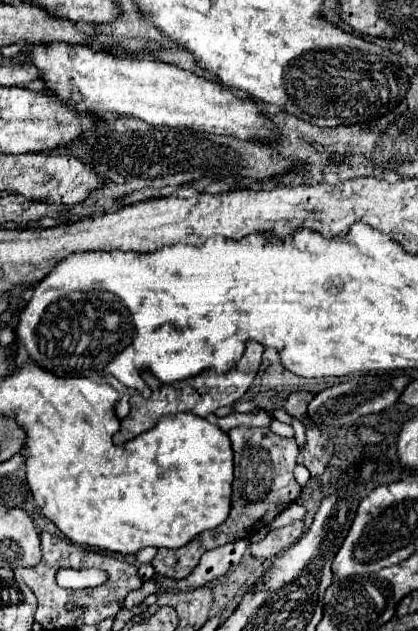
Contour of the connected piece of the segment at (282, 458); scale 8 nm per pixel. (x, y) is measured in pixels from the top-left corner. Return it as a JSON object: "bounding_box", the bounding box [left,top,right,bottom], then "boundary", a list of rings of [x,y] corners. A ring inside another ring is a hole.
{"bounding_box":[150,427,300,579],"boundary":[[[234,427],[228,431],[232,451],[234,451],[234,485],[232,485],[232,505],[230,517],[218,525],[218,529],[210,529],[200,533],[182,549],[158,549],[156,557],[150,561],[154,571],[162,577],[184,579],[198,565],[198,559],[204,551],[216,549],[230,541],[246,539],[256,531],[268,527],[276,515],[280,515],[290,503],[294,503],[300,495],[300,485],[294,479],[294,467],[298,457],[298,445],[294,439],[286,439],[274,435],[270,429],[254,429],[254,427]]]}

